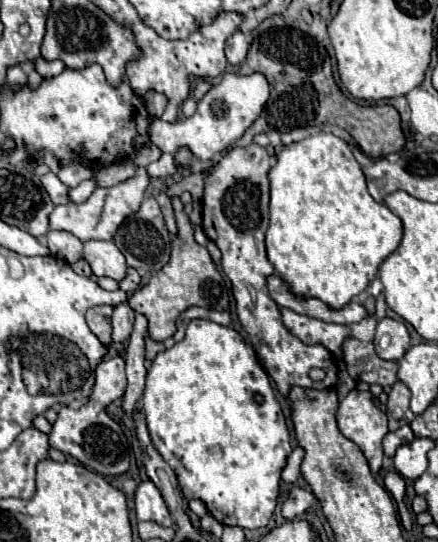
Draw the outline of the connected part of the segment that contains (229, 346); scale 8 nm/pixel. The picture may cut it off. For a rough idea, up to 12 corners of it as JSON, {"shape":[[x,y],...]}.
{"shape":[[191,320],[141,408],[187,500],[267,526],[289,430],[239,332]]}

